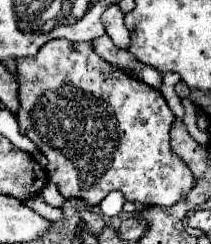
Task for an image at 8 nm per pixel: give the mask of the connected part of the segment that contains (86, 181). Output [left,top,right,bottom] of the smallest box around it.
[16,40,192,206]

